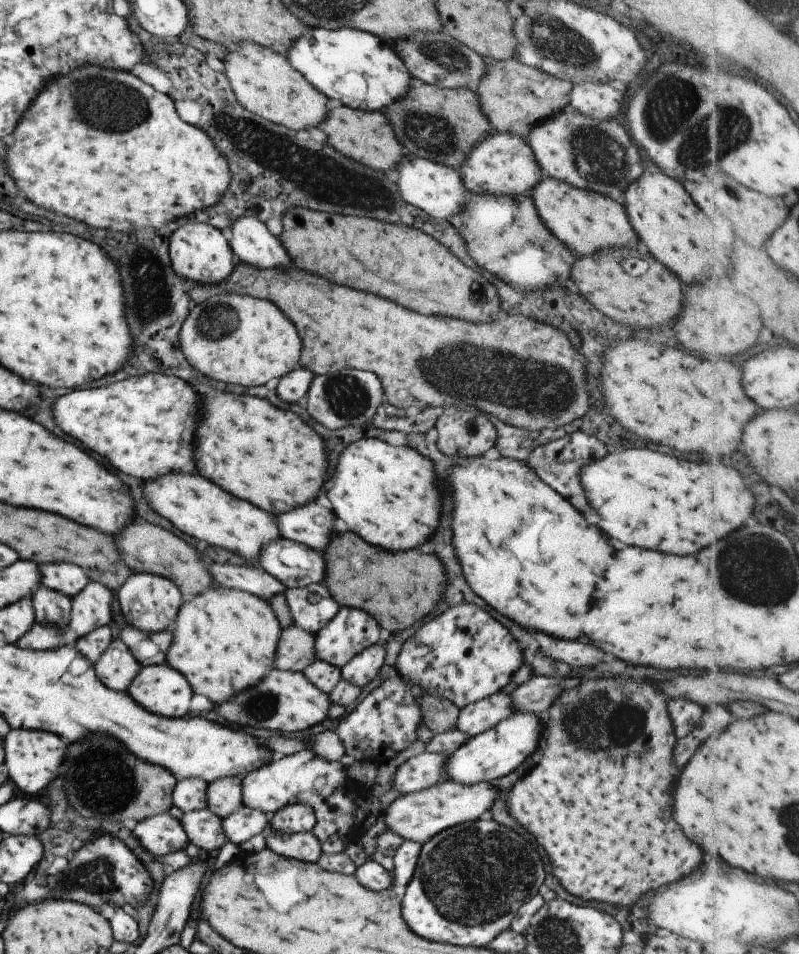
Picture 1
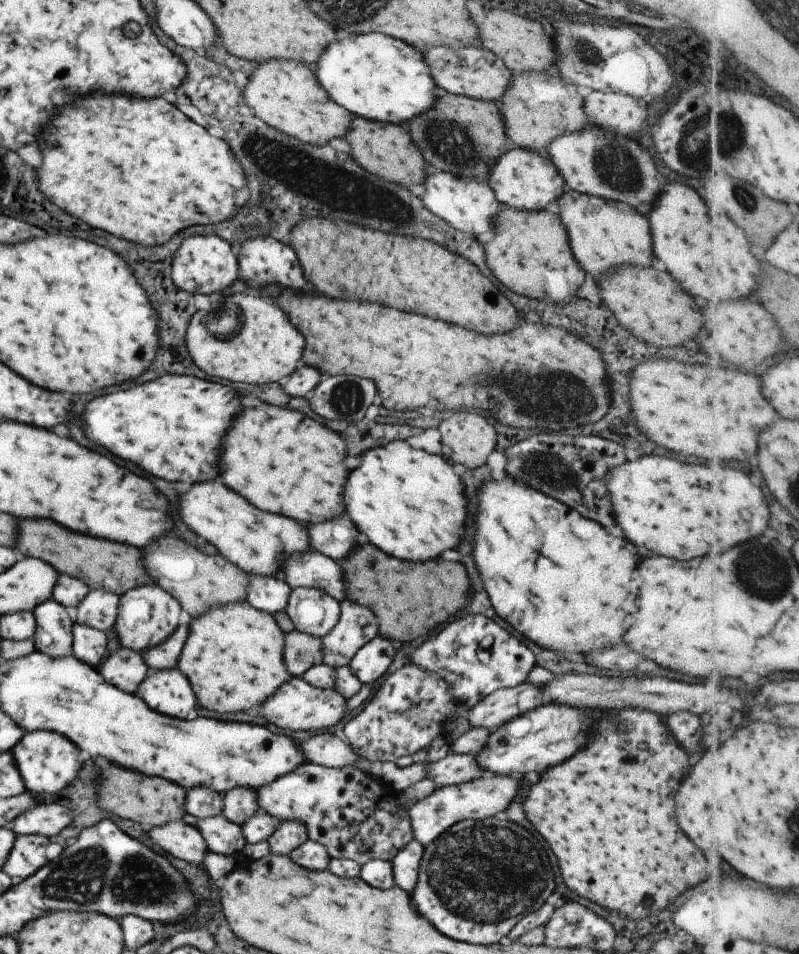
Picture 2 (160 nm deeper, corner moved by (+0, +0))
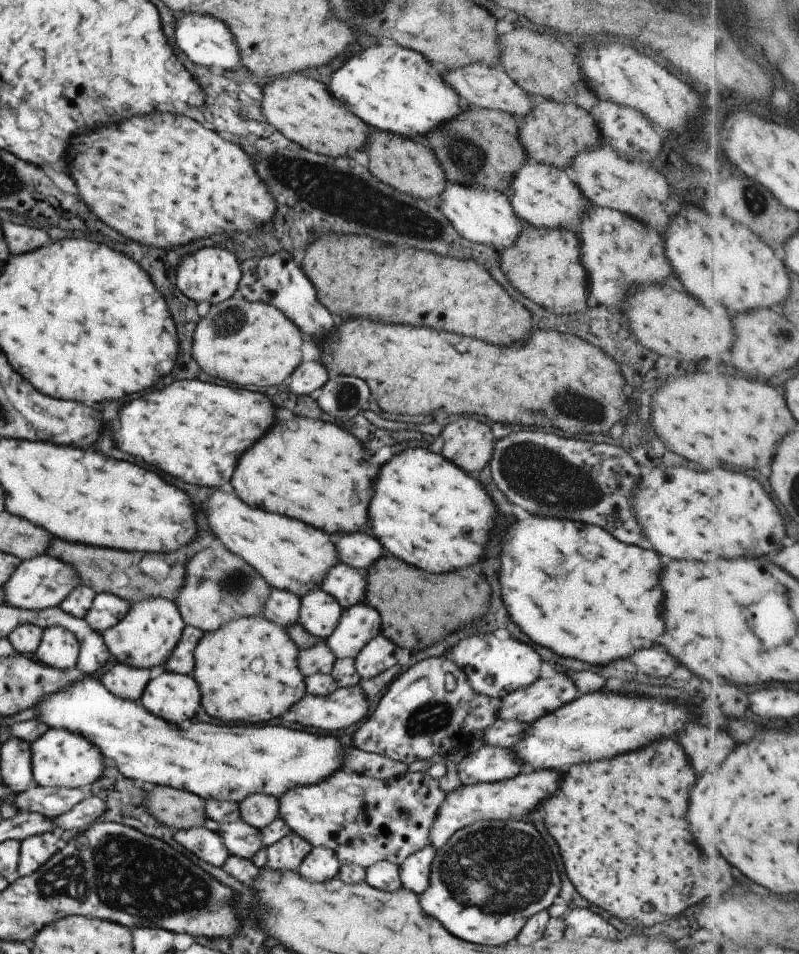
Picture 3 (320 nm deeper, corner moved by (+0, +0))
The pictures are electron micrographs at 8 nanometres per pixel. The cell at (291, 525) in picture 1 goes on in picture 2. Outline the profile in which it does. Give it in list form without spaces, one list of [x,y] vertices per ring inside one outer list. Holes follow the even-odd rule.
[[[333,518],[329,522],[309,526],[307,532],[311,550],[337,563],[345,559],[355,544],[362,539],[355,526],[349,522],[349,518]]]

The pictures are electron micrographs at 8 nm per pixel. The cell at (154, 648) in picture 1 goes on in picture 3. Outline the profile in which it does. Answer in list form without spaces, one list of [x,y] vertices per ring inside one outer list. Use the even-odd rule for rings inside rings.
[[[185,625],[177,646],[163,664],[164,670],[182,675],[191,674],[194,665],[193,651],[203,635],[202,630]]]

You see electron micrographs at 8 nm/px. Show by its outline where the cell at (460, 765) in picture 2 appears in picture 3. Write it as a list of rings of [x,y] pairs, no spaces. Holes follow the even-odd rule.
[[[483,745],[477,751],[465,754],[458,763],[457,774],[463,785],[492,783],[511,778],[528,767],[518,761],[509,747]]]

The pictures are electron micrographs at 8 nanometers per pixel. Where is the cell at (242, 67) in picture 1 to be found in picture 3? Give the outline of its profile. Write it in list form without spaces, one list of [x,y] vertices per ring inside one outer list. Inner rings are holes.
[[[289,73],[261,89],[263,99],[257,103],[257,107],[266,121],[301,148],[337,158],[345,156],[347,150],[359,150],[365,144],[369,128],[352,112],[345,110],[345,106],[341,106],[341,102],[337,102],[320,81],[307,78],[301,73]]]

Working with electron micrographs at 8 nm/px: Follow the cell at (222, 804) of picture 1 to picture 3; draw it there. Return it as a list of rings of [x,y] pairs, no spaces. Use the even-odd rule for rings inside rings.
[[[261,793],[249,795],[237,804],[240,820],[258,830],[279,818],[278,800],[271,795]]]

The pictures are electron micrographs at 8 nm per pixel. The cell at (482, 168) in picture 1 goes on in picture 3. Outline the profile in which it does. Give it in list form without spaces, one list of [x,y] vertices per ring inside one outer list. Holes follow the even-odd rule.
[[[527,159],[527,162],[514,172],[507,188],[506,194],[515,216],[533,227],[551,229],[561,226],[561,228],[569,228],[571,232],[575,232],[575,228],[579,226],[581,214],[590,208],[591,203],[586,200],[578,186],[571,180],[573,178],[567,170]]]

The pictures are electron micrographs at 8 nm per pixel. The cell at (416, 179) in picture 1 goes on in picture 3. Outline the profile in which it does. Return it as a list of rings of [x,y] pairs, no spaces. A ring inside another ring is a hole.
[[[445,181],[439,210],[455,228],[457,234],[472,243],[489,245],[493,248],[495,246],[506,249],[510,247],[518,237],[524,223],[515,216],[506,193],[495,189],[458,185],[449,181]]]

